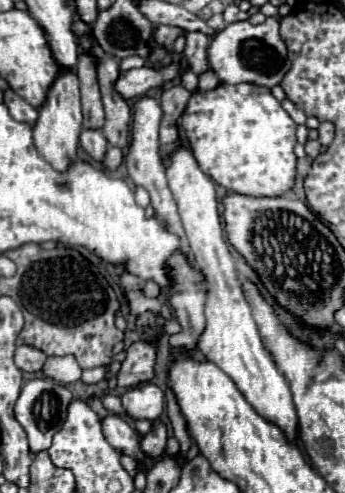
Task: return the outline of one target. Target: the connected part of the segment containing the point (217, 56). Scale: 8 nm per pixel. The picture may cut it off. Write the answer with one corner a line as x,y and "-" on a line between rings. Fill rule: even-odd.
268,17
260,25
252,25
248,21
230,23
218,35
212,37
208,47
208,61
212,71
218,75
222,83
256,83
262,87
274,87
282,81
286,71
290,69
288,51
278,33
278,19

